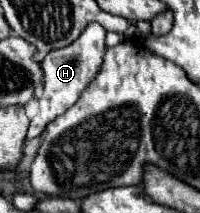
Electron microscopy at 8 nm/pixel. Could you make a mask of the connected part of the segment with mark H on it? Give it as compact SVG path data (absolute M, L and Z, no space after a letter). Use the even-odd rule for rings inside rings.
M88 24L88 28L80 34L78 40L46 54L46 58L42 60L44 88L42 88L42 96L38 98L40 112L30 120L30 128L28 128L28 136L26 136L28 140L40 136L44 132L46 124L50 124L54 118L64 114L80 98L80 94L86 90L86 86L100 72L104 54L106 54L106 30L100 24Z

